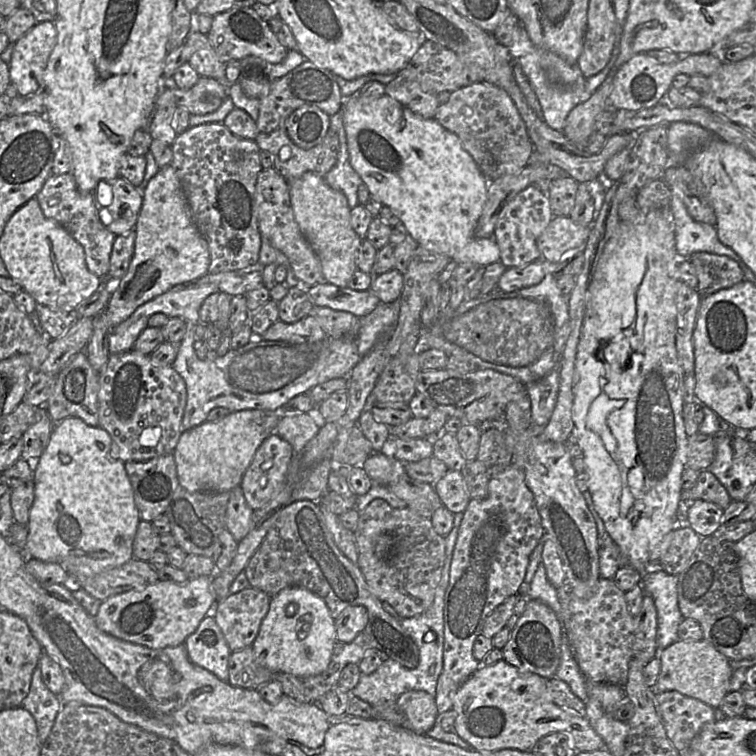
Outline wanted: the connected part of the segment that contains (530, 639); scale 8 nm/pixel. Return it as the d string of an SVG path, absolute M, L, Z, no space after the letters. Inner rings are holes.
M528 599L523 614L511 629L509 640L502 648L502 659L520 672L534 673L550 679L555 677L560 664L562 643L563 627L558 615L543 601Z

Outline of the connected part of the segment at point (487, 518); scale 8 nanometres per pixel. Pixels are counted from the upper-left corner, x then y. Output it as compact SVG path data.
M514 464L490 477L484 498L471 498L462 514L445 593L443 669L439 676L435 703L438 714L452 709L454 697L461 685L481 666L473 655L473 645L487 616L509 596L523 589L523 581L534 548L544 541L544 528L534 495L525 482L524 470Z

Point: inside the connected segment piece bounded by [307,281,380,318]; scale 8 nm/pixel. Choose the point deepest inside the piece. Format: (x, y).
(323, 294)

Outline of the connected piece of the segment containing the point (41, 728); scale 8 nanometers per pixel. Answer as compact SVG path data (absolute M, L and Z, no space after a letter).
M39 666L33 671L29 693L22 701L21 706L34 717L38 740L44 744L62 707L62 701L60 696L55 695L45 685Z

